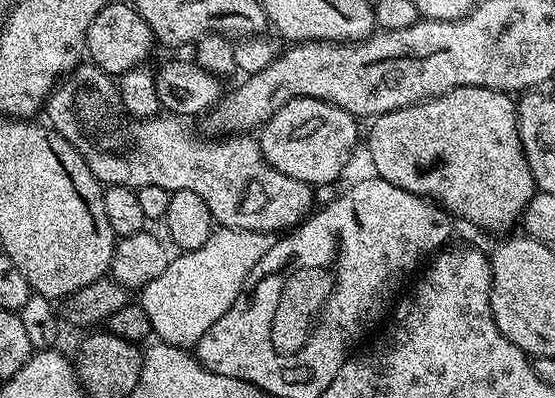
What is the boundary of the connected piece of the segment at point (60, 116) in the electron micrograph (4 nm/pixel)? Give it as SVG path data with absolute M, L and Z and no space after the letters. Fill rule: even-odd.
M91 61L81 62L79 67L75 67L71 73L64 76L63 80L57 83L51 95L48 96L46 104L46 115L48 111L47 122L62 137L66 137L66 141L70 141L70 145L74 145L74 149L78 149L78 153L82 153L82 157L86 161L86 165L90 165L90 169L96 174L101 184L111 185L117 183L123 187L131 187L139 189L146 185L158 185L162 189L166 189L169 193L174 191L193 191L198 193L198 197L202 197L202 201L206 201L206 205L210 209L213 220L219 226L233 227L234 229L242 229L243 231L267 231L269 233L284 233L289 229L295 228L304 222L314 211L314 187L313 184L306 181L298 181L294 177L286 177L286 173L278 173L278 169L274 169L264 160L264 154L260 148L259 142L251 134L248 133L228 133L220 137L212 137L216 139L199 139L190 128L187 127L183 118L177 117L171 113L161 113L151 117L136 117L129 115L120 104L120 88L117 80L113 76L107 75L101 67L97 67Z

